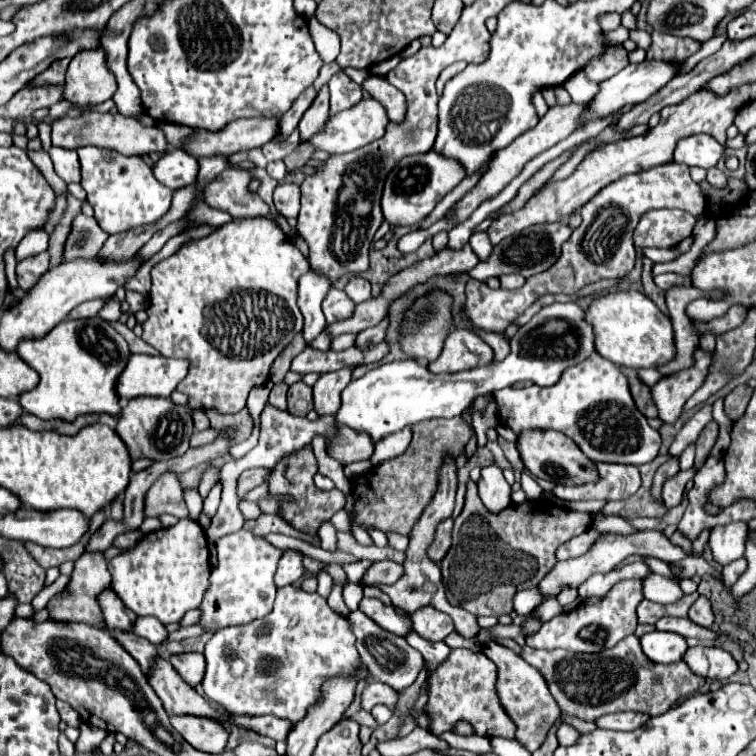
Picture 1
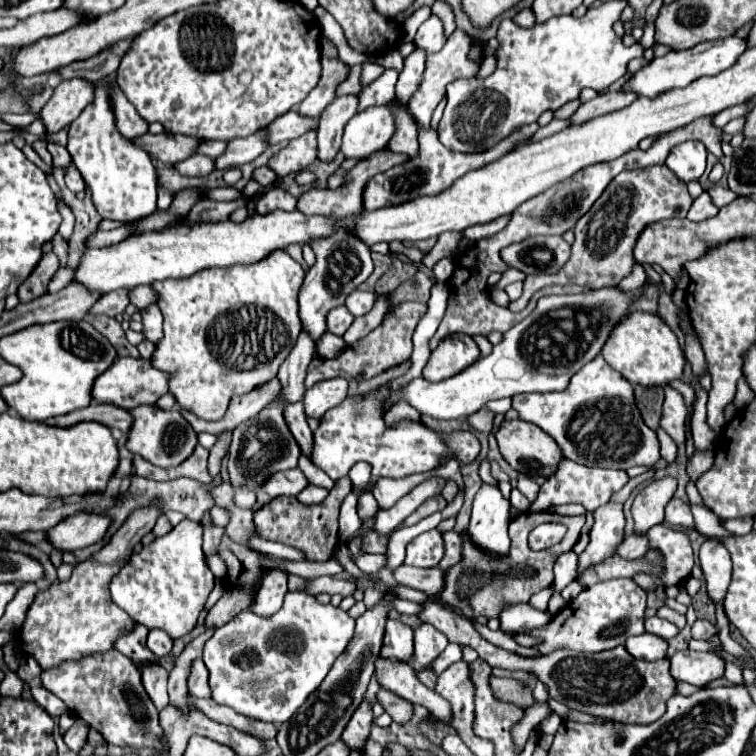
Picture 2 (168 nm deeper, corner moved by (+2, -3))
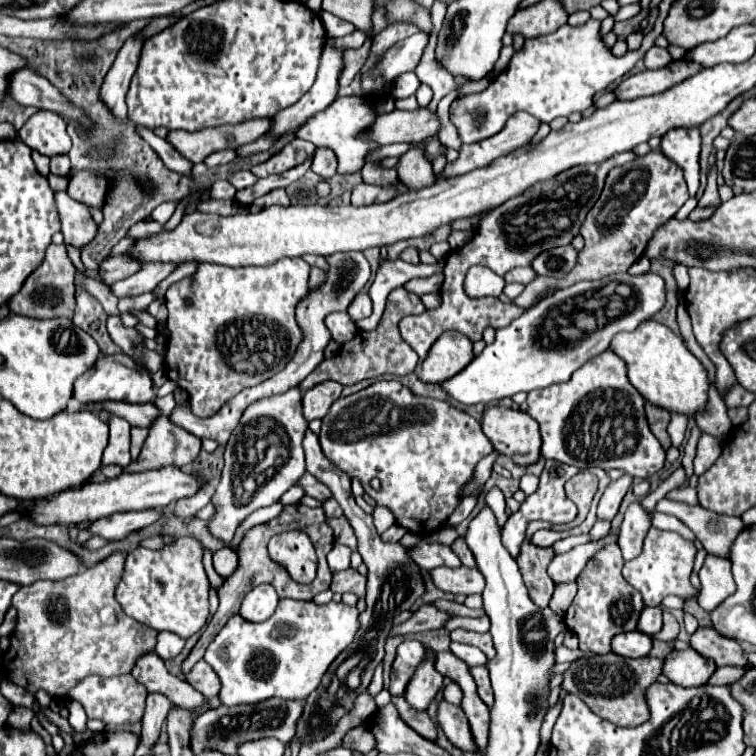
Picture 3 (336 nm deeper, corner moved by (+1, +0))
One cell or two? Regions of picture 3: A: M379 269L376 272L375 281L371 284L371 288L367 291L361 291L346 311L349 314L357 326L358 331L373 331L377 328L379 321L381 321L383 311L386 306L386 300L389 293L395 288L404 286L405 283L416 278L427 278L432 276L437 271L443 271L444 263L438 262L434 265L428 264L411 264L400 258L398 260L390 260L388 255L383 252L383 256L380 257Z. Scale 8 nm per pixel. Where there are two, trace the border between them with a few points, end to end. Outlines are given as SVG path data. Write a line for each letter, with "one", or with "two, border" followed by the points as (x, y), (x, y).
A: two, border (366, 293), (371, 302), (371, 312), (366, 317), (355, 322)

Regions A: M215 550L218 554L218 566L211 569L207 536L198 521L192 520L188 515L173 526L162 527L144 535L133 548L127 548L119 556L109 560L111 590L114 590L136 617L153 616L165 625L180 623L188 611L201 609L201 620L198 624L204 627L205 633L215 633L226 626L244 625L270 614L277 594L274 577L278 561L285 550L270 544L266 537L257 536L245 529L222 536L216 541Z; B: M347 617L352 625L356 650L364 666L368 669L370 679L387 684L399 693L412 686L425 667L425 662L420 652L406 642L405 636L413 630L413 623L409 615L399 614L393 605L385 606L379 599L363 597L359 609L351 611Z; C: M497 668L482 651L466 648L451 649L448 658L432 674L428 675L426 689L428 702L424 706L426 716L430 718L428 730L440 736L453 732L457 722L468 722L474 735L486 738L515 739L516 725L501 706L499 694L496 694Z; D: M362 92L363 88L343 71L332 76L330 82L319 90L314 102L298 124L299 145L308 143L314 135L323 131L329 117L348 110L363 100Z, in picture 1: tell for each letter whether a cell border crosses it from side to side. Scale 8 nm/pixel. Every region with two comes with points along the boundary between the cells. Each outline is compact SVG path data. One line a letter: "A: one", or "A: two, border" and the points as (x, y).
A: two, border (211, 569), (209, 585), (198, 606), (199, 608)
B: two, border (359, 609), (383, 629), (404, 638)
C: one
D: two, border (327, 84), (328, 100), (329, 116)

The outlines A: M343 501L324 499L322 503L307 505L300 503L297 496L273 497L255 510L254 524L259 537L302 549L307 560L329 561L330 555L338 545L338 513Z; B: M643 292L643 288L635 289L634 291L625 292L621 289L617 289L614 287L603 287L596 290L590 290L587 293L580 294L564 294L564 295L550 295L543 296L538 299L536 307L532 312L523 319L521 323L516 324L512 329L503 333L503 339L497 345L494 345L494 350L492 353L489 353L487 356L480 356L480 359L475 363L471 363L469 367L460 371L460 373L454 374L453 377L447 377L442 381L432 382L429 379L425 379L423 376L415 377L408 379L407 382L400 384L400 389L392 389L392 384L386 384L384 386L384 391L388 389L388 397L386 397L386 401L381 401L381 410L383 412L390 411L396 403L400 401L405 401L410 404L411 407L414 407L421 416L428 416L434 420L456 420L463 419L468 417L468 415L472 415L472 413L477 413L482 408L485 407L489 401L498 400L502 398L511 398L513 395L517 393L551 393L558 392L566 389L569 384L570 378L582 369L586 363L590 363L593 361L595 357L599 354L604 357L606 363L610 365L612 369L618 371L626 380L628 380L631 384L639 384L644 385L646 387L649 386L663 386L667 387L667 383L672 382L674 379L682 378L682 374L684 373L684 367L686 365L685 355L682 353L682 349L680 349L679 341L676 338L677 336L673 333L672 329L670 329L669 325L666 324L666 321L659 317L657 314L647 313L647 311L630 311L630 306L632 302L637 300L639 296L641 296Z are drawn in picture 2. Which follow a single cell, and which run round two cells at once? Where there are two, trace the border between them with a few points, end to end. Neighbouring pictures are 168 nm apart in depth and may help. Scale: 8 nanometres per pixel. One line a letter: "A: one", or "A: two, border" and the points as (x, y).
A: one
B: two, border (630, 311), (609, 331), (606, 340), (601, 346), (601, 353)

